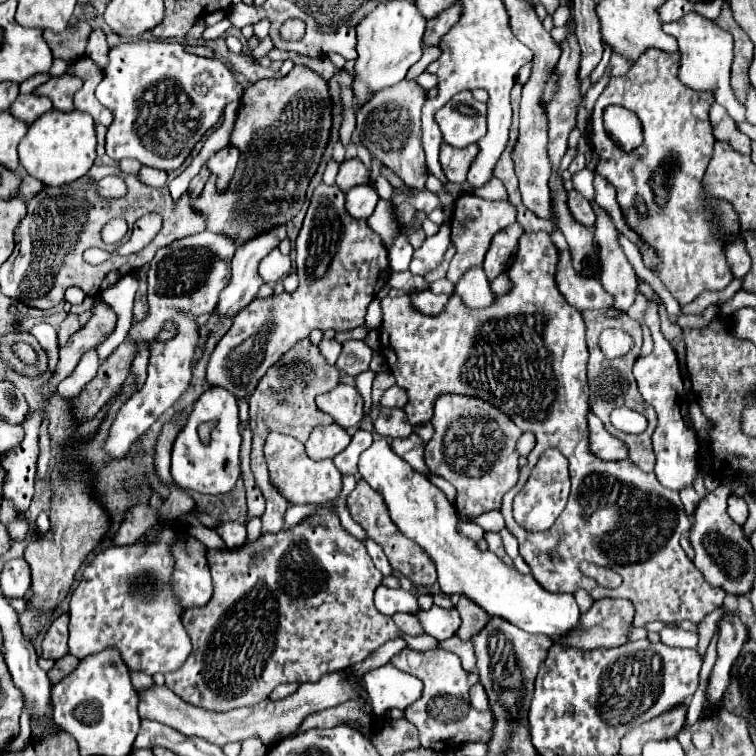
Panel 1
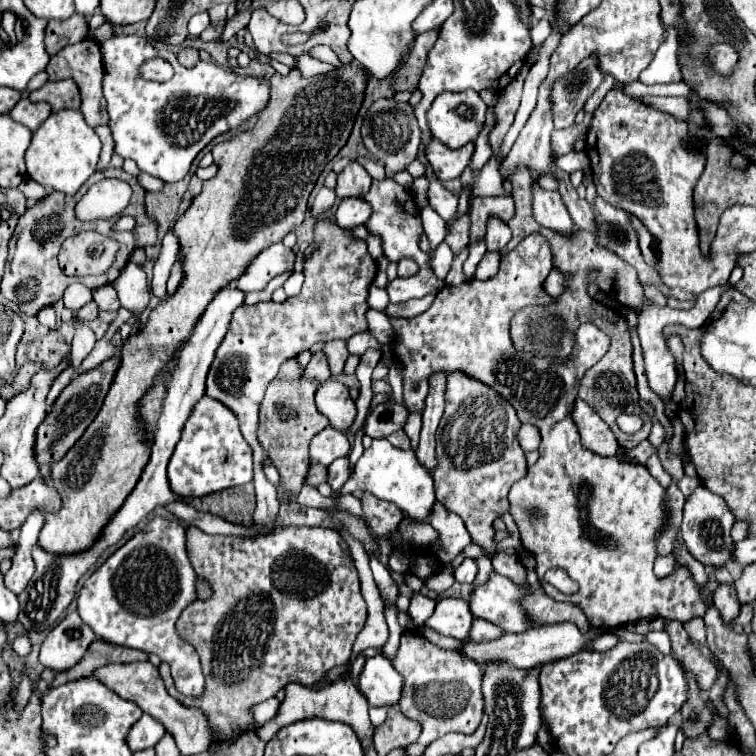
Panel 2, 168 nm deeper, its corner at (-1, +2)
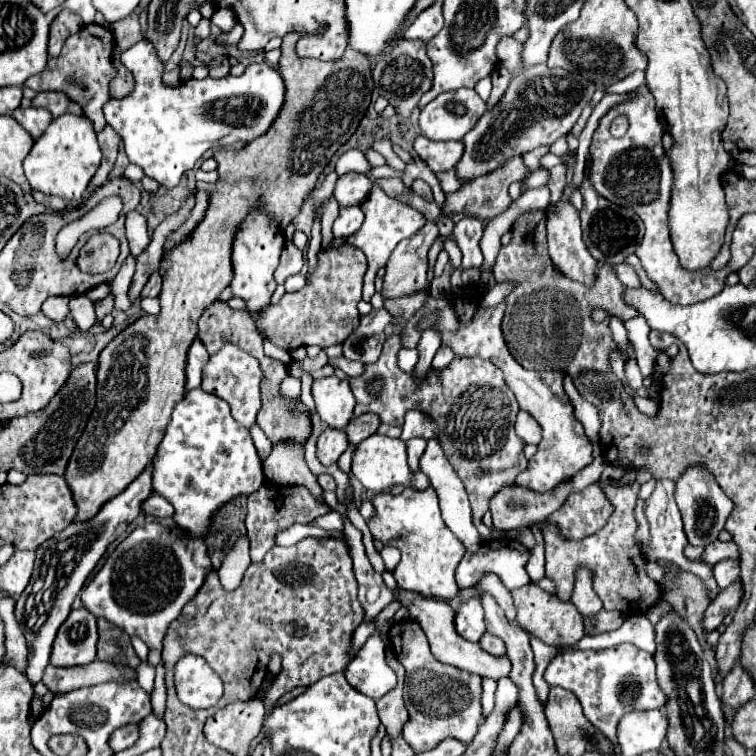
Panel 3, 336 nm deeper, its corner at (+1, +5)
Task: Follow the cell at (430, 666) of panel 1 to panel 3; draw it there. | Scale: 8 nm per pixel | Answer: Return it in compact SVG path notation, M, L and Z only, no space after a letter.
M413 619L395 623L389 631L389 643L397 659L401 661L401 665L407 669L403 699L409 711L409 721L403 727L405 741L415 749L415 753L429 751L437 743L441 743L441 739L447 739L447 737L463 741L463 743L471 743L479 723L483 721L481 677L445 663L439 663L429 649L429 641L423 629Z

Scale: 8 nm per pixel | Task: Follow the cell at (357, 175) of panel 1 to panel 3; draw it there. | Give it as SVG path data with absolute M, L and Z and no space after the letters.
M347 173L347 175L339 177L333 197L337 199L339 207L361 205L365 201L365 197L369 195L371 185L373 183L365 173Z

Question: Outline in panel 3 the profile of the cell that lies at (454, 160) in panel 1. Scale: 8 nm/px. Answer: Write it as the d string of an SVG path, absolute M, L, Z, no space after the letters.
M423 135L415 139L415 153L437 173L447 171L457 165L457 157L461 157L461 141L431 141Z

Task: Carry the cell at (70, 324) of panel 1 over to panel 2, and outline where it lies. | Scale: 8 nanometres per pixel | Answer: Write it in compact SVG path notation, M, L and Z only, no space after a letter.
M89 302L89 304L85 304L83 308L79 308L79 312L75 314L75 318L79 318L79 320L87 322L87 320L95 320L95 318L97 318L97 314L99 314L97 304L95 304L95 302Z

